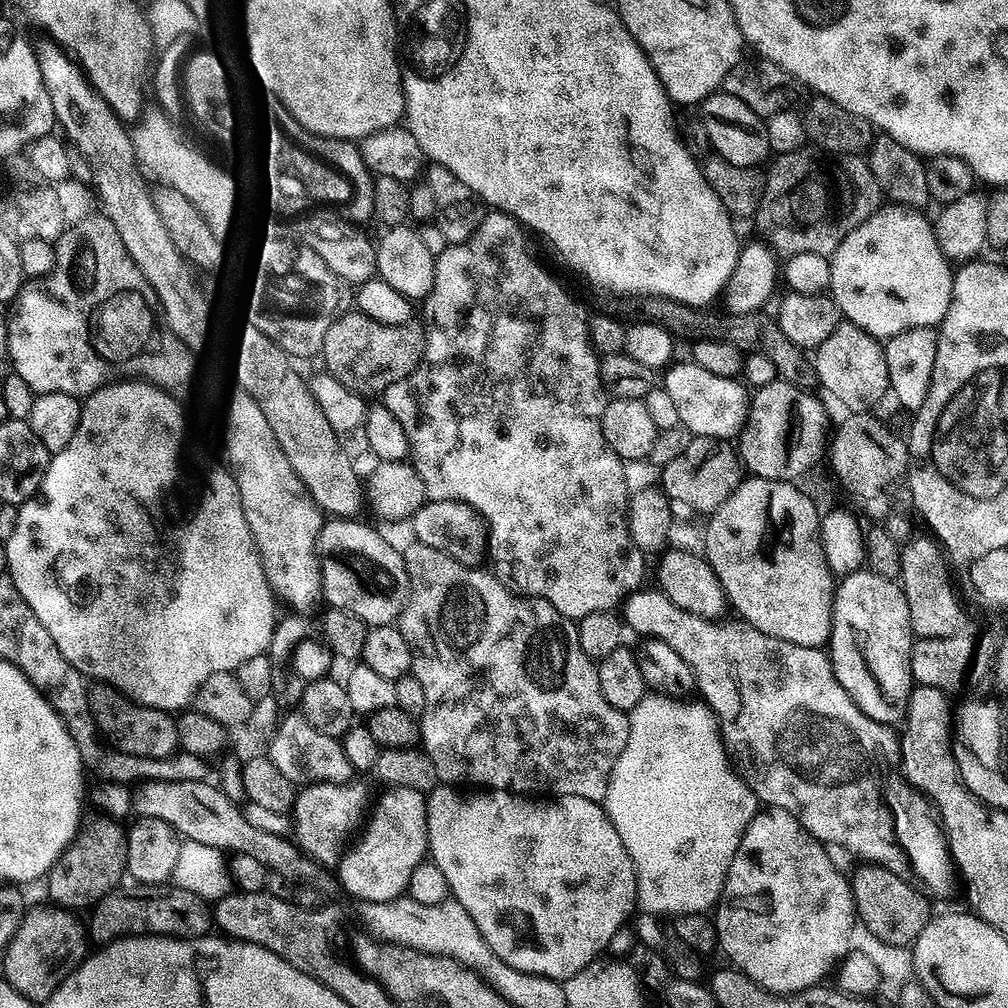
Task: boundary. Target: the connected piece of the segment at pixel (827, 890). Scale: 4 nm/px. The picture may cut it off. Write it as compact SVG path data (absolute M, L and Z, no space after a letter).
M765 807L757 811L756 817L746 826L746 834L742 834L742 842L734 854L734 862L730 862L728 877L724 883L724 889L720 891L720 899L716 901L714 909L714 933L716 940L720 943L722 951L728 955L727 963L735 966L739 971L748 975L755 984L761 984L767 992L778 992L791 994L794 992L805 992L808 988L815 988L821 983L820 980L828 971L835 969L849 953L848 939L850 938L851 927L858 920L856 904L852 900L852 885L847 875L836 869L834 861L828 857L829 849L815 840L811 834L804 829L794 818L794 814L786 814L786 810Z

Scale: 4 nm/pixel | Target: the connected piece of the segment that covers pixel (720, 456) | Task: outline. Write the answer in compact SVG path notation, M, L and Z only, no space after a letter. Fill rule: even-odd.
M693 437L689 446L673 462L661 469L662 490L668 498L694 510L711 514L732 496L742 481L744 470L737 449L729 442L710 437Z

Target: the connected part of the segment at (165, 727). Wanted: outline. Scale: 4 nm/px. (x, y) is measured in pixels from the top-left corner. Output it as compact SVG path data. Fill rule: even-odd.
M107 686L93 687L90 692L90 703L96 727L111 747L119 748L126 754L163 760L180 748L176 722L169 713L137 704L129 696L123 696L118 689Z

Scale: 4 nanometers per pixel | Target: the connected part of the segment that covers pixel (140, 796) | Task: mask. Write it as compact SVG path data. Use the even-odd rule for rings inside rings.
M145 780L132 793L132 809L137 817L162 818L162 822L170 822L174 830L179 832L185 841L193 840L200 842L202 846L214 847L218 851L231 854L234 852L237 857L249 856L257 862L262 862L262 866L268 868L273 877L285 876L288 880L297 880L300 886L315 886L321 890L327 890L334 884L333 877L327 876L325 869L321 867L311 856L300 848L299 843L293 842L288 836L279 836L274 833L267 833L252 826L245 816L245 809L236 805L226 793L220 788L215 788L208 780L198 782L166 782L165 780Z

